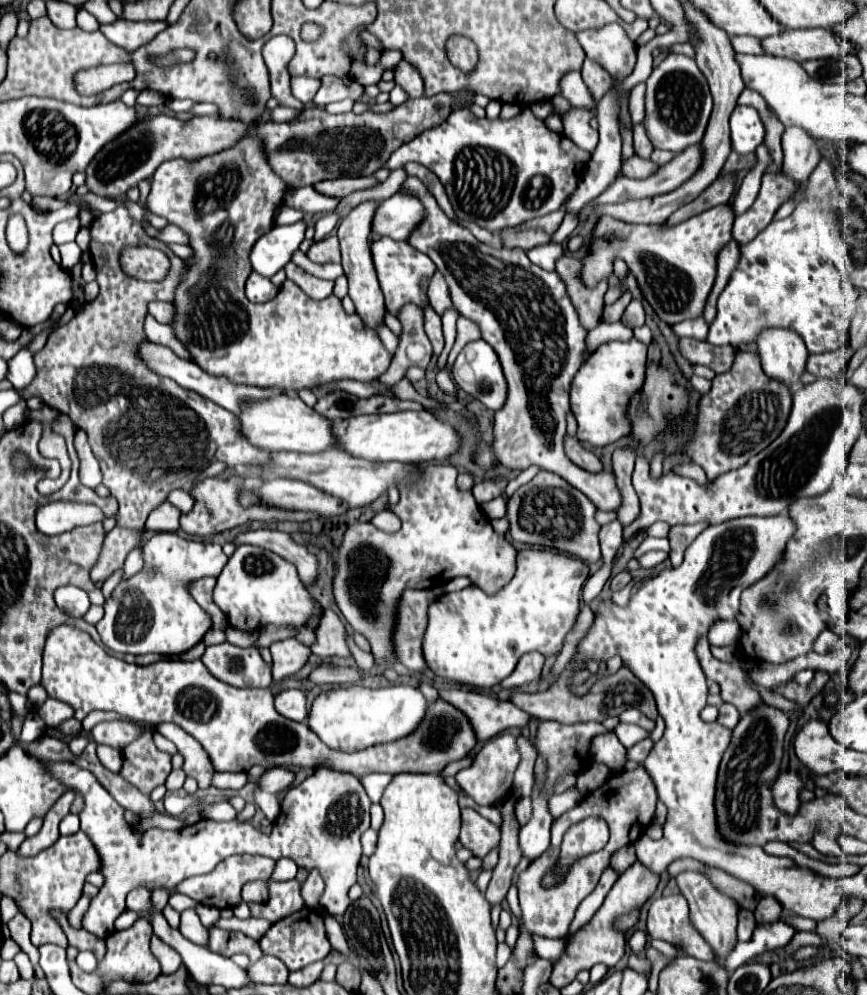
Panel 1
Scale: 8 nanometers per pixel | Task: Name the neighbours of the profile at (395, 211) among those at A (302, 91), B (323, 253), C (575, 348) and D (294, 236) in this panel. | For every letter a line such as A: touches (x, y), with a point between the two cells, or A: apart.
A: apart
B: apart
C: touches (423, 220)
D: apart

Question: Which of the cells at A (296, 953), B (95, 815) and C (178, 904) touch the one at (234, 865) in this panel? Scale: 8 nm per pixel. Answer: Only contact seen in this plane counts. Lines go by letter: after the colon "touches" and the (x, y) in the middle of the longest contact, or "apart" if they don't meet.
A: apart
B: touches (215, 867)
C: touches (181, 893)

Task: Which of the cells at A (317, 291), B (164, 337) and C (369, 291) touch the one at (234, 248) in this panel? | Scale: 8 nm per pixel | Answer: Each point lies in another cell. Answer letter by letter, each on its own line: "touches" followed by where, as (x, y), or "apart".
A: touches (305, 292)
B: touches (182, 342)
C: touches (363, 322)

